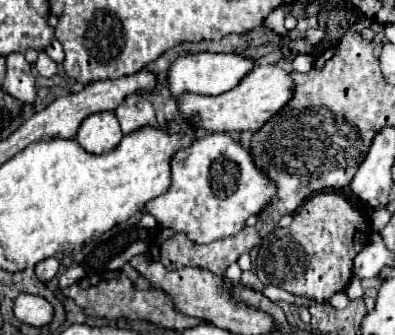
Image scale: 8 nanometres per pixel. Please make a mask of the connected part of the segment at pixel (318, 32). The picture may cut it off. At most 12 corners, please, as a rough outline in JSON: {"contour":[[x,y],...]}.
{"contour":[[323,27],[305,29],[303,37],[309,45],[323,41]]}

